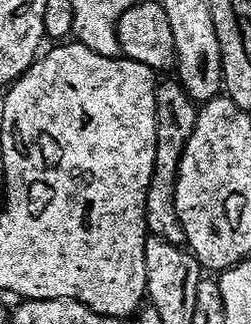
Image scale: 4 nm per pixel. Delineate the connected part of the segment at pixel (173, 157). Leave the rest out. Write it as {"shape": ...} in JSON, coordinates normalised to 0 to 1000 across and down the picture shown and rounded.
{"shape":[[[637,247],[622,259],[618,463],[610,466],[610,540],[594,552],[594,577],[578,602],[578,688],[590,722],[657,738],[693,756],[729,756],[737,747],[737,713],[705,676],[697,648],[713,494],[737,466],[737,441],[753,429],[753,417],[769,417],[769,392],[789,352],[785,315],[761,302],[709,247]]]}

